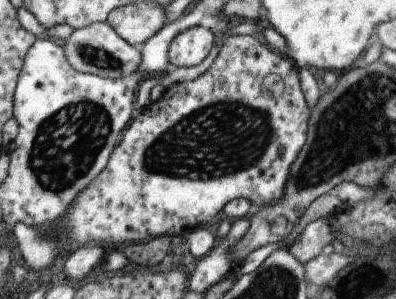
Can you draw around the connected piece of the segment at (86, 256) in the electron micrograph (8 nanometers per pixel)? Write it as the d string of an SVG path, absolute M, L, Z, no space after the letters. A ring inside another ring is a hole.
M100 244L76 249L69 253L68 258L61 267L61 272L68 279L80 279L93 267L96 267L98 264L101 265L101 261L108 249L110 248Z

